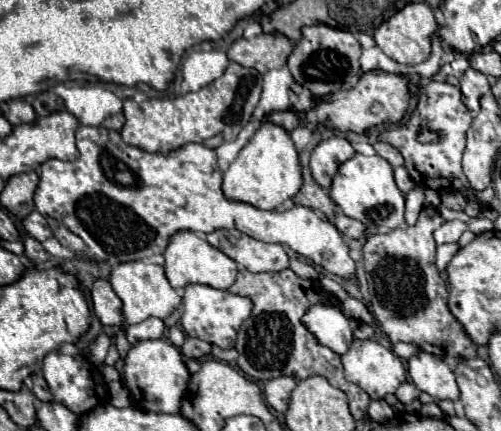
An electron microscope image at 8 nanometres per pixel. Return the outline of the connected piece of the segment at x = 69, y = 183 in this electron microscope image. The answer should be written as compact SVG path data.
M79 126L75 136L79 144L79 158L75 162L61 162L57 158L51 158L41 166L39 186L35 192L35 208L43 216L51 214L51 218L67 222L67 226L71 226L71 230L75 230L75 234L79 234L81 238L95 238L95 242L99 242L99 246L103 246L103 250L107 250L107 256L111 258L129 262L161 254L165 252L171 236L181 230L209 234L221 228L237 228L265 242L287 244L301 256L311 258L315 264L321 264L325 270L341 278L351 278L355 274L355 262L349 258L349 248L343 244L337 228L331 222L323 222L311 208L293 206L283 212L265 212L253 208L251 204L227 200L221 192L221 172L217 166L217 156L211 148L203 144L185 144L165 154L149 154L125 144L119 132L101 126Z

